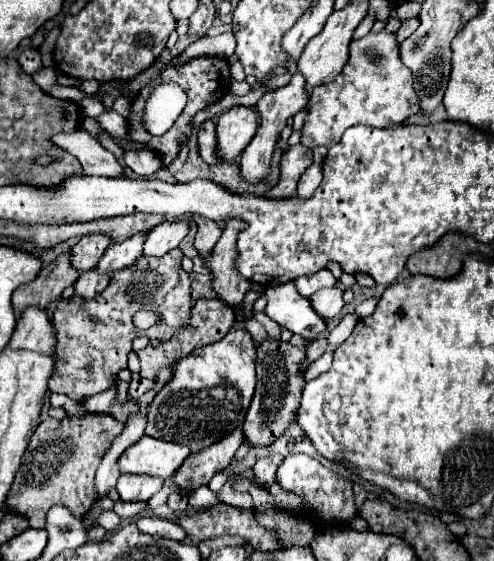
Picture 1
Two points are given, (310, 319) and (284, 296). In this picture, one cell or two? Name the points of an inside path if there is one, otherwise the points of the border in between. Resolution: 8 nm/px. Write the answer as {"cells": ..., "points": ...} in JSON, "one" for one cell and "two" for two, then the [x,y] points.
{"cells":"one","points":[[303,317]]}

